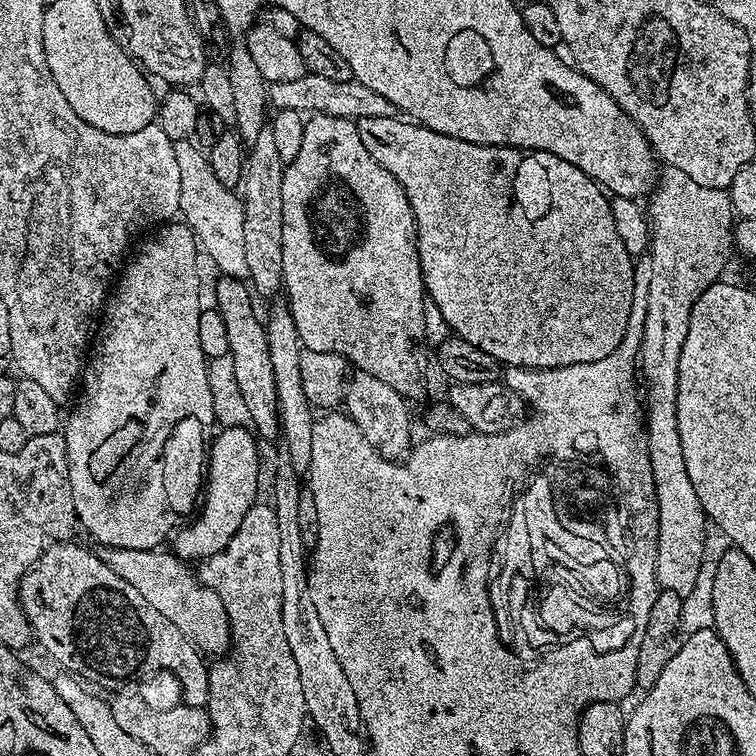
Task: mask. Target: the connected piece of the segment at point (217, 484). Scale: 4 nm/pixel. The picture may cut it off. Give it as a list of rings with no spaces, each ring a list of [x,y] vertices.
[[[224,426],[219,430],[221,432],[213,444],[211,441],[206,456],[206,487],[202,492],[202,503],[194,518],[189,519],[174,536],[174,551],[185,562],[199,562],[218,554],[218,550],[225,548],[234,534],[238,534],[238,526],[242,526],[246,510],[250,510],[250,506],[258,500],[260,456],[256,453],[257,437],[244,426]]]

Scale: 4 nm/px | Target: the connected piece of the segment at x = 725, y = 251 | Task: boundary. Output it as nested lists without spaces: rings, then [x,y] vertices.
[[[671,166],[665,167],[659,173],[658,183],[651,193],[650,199],[646,204],[646,211],[648,219],[652,226],[652,243],[650,245],[650,255],[652,258],[652,269],[654,275],[650,278],[650,298],[646,304],[646,322],[644,323],[644,333],[642,334],[642,342],[640,343],[640,355],[638,357],[639,371],[648,379],[648,400],[646,396],[646,427],[648,429],[648,457],[652,462],[652,473],[654,474],[654,484],[656,486],[656,504],[658,507],[658,515],[660,518],[660,525],[656,529],[658,534],[658,554],[656,555],[656,580],[659,582],[661,589],[666,592],[673,592],[679,596],[686,596],[690,594],[690,590],[694,589],[694,582],[697,581],[698,570],[701,569],[706,553],[704,547],[708,544],[708,528],[710,529],[710,521],[704,513],[704,506],[698,496],[698,490],[694,488],[694,482],[691,481],[690,474],[687,473],[686,454],[683,453],[682,434],[679,433],[679,408],[678,408],[678,380],[679,380],[679,366],[682,358],[682,348],[686,343],[687,331],[690,330],[690,314],[694,310],[694,302],[698,302],[698,298],[704,293],[707,288],[717,283],[721,279],[720,276],[724,272],[724,267],[728,264],[728,259],[734,253],[734,209],[732,207],[731,195],[725,189],[711,188],[710,186],[702,186],[690,178],[686,173],[678,168]]]

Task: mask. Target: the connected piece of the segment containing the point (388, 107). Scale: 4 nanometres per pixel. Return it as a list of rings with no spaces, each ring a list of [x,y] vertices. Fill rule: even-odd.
[[[309,72],[302,78],[291,82],[277,82],[270,88],[270,104],[273,109],[294,110],[301,114],[319,114],[321,116],[341,116],[350,121],[362,118],[386,118],[397,115],[398,109],[375,90],[370,90],[362,82],[322,78],[322,74]]]

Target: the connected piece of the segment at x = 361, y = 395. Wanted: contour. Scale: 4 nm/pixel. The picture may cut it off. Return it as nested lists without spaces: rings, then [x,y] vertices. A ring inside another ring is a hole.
[[[356,370],[349,375],[343,407],[366,434],[368,441],[388,460],[403,461],[414,447],[412,416],[408,413],[408,404],[406,397],[398,394],[390,382],[382,382],[382,378],[374,378],[374,374]]]

